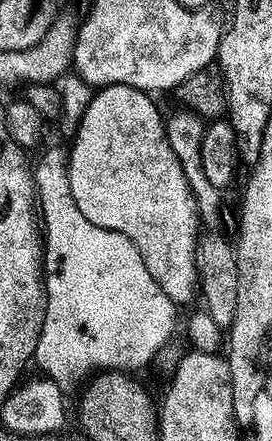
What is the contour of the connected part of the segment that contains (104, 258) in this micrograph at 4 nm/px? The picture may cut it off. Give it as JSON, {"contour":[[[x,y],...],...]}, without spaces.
{"contour":[[[65,148],[44,150],[38,162],[33,162],[32,168],[36,205],[44,230],[46,283],[44,327],[40,331],[32,361],[46,372],[43,374],[54,381],[56,387],[62,389],[63,394],[70,395],[95,371],[135,371],[144,368],[149,361],[153,362],[167,346],[166,340],[173,335],[180,309],[172,299],[168,299],[168,295],[164,295],[156,279],[148,275],[144,259],[140,259],[140,251],[136,251],[132,239],[120,231],[96,227],[92,219],[84,219],[80,207],[76,207],[76,199],[72,199],[70,166]]]}

